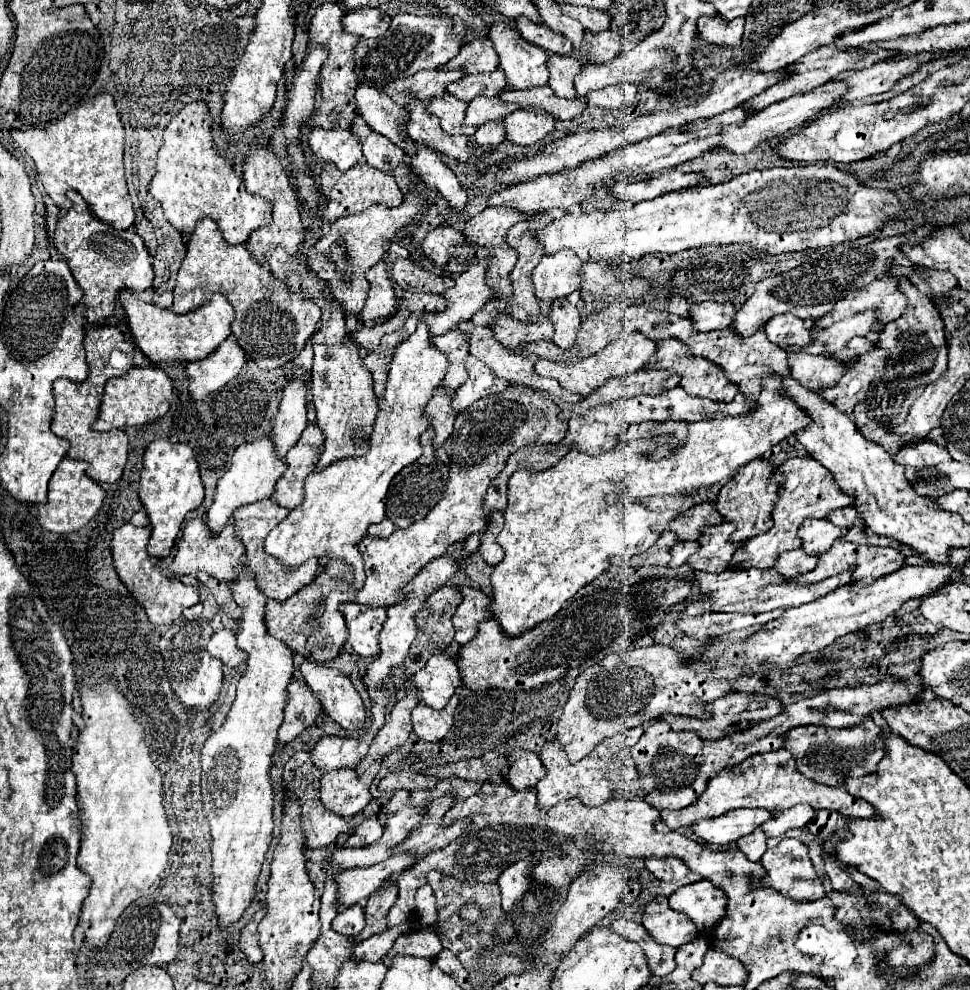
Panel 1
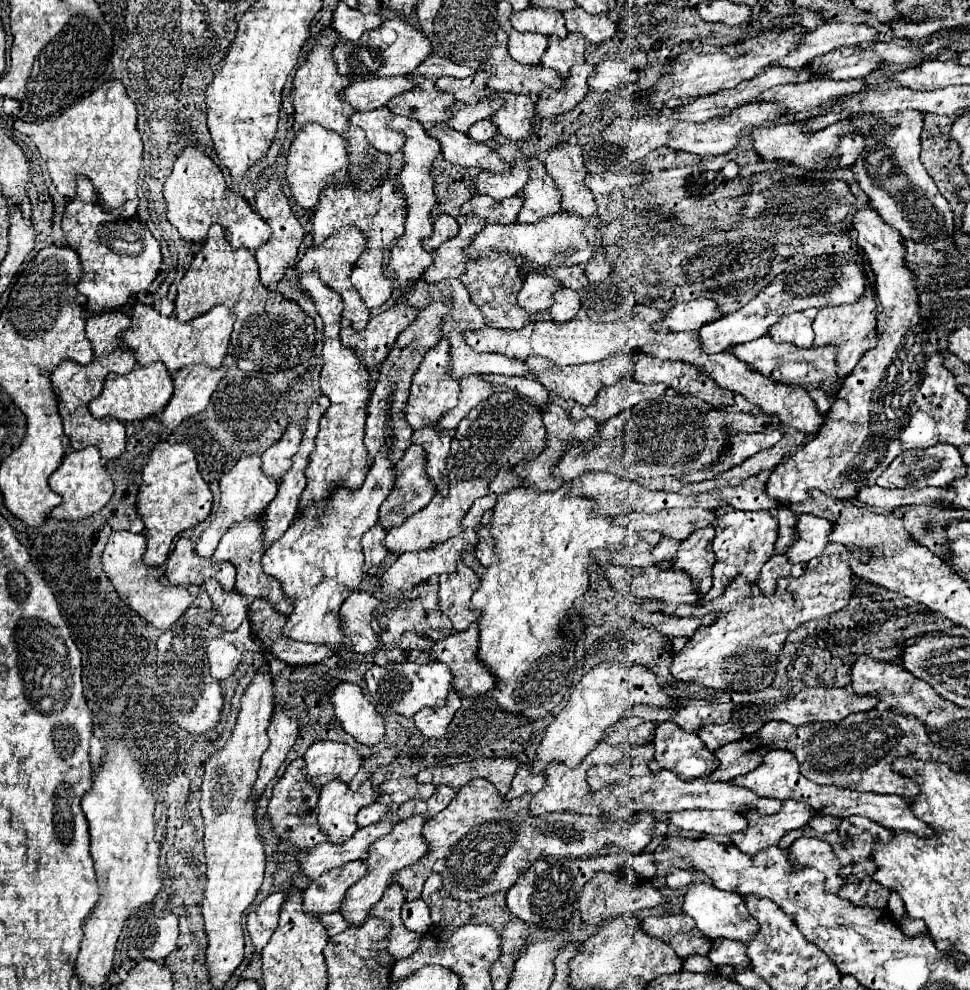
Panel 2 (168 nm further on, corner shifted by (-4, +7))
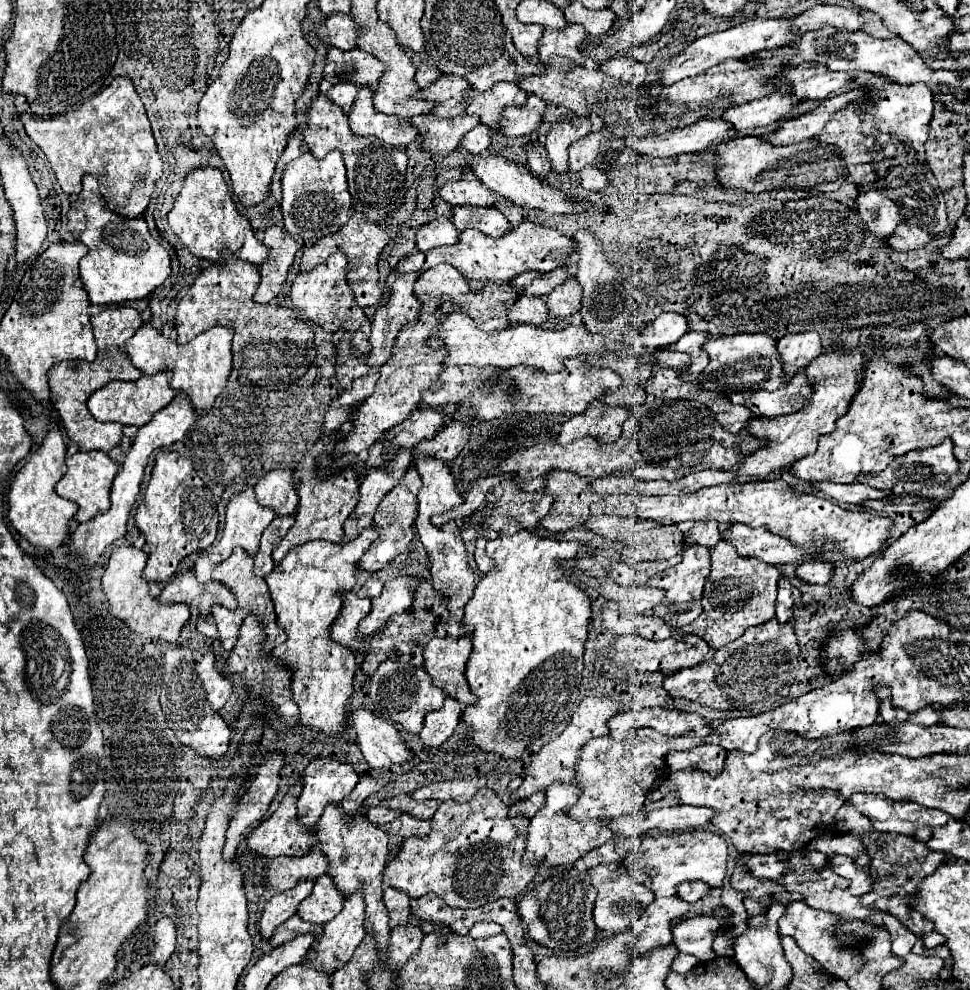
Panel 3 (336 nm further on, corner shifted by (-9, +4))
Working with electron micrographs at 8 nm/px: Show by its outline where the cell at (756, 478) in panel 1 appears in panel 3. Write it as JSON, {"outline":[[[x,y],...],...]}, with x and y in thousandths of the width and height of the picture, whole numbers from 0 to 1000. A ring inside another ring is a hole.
{"outline":[[[743,540],[743,546],[733,555],[733,581],[725,597],[725,619],[710,629],[710,639],[721,641],[733,656],[745,654],[766,641],[770,633],[785,631],[799,623],[801,585],[805,579],[799,571],[778,563],[760,561],[758,553]]]}

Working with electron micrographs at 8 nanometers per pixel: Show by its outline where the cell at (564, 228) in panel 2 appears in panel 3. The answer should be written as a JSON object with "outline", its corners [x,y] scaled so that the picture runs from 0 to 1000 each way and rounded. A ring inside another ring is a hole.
{"outline":[[[537,225],[535,229],[523,233],[516,239],[502,239],[496,233],[481,231],[475,235],[473,243],[469,247],[457,247],[457,249],[446,249],[444,254],[438,256],[428,256],[409,268],[413,276],[424,276],[424,274],[440,274],[453,266],[465,266],[477,278],[484,282],[486,292],[496,292],[500,284],[527,284],[533,278],[541,274],[570,274],[574,270],[587,270],[593,272],[597,266],[597,245],[591,239],[578,237],[574,231],[554,227],[554,225]]]}

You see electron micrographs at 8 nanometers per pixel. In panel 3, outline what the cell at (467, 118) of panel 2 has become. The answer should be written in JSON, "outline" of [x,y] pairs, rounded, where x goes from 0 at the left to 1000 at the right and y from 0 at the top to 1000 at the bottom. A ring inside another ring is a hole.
{"outline":[[[428,116],[422,120],[434,136],[434,146],[442,155],[465,155],[473,148],[475,140],[481,132],[492,128],[496,122],[490,116],[473,116],[473,118],[451,118],[451,116]]]}

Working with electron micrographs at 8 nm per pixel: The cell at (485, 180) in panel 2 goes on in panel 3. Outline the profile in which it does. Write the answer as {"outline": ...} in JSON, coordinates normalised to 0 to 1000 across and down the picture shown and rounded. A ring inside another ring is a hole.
{"outline":[[[484,181],[484,183],[467,183],[461,185],[453,191],[453,197],[465,205],[465,207],[500,207],[508,209],[512,197],[498,189],[494,181]]]}

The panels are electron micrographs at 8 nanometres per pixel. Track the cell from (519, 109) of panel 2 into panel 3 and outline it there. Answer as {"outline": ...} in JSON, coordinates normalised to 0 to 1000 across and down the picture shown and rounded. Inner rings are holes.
{"outline":[[[512,84],[506,92],[500,94],[486,90],[486,96],[481,98],[481,114],[496,118],[496,124],[506,132],[514,132],[514,122],[525,106],[539,108],[543,104],[543,98],[537,98],[537,88],[533,88],[533,84]]]}

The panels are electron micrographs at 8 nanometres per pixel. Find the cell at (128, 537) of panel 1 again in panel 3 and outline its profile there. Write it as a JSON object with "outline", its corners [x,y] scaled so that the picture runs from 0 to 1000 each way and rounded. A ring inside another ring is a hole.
{"outline":[[[125,551],[119,553],[112,561],[110,575],[106,579],[106,597],[110,601],[114,619],[123,625],[127,625],[139,639],[145,639],[149,643],[166,645],[172,649],[180,649],[185,643],[187,633],[195,625],[195,613],[191,609],[164,609],[154,601],[154,589],[147,585],[147,575],[153,561],[147,555],[135,553],[135,551]]]}

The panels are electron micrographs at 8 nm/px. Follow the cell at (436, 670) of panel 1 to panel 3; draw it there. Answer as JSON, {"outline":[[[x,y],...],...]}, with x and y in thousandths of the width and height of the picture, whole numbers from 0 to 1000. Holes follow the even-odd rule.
{"outline":[[[395,668],[391,676],[382,682],[382,694],[380,694],[380,704],[387,716],[387,722],[401,728],[401,730],[411,730],[424,740],[432,740],[436,734],[436,726],[442,718],[451,718],[457,714],[459,708],[459,698],[457,694],[451,694],[440,682],[436,674],[420,672],[420,670],[409,670],[409,668]]]}

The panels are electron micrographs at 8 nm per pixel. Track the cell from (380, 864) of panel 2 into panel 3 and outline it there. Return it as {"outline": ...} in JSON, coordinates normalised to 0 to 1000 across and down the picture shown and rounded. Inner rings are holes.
{"outline":[[[370,896],[356,908],[352,922],[335,934],[335,946],[323,955],[316,971],[335,983],[343,983],[356,969],[362,969],[368,955],[374,951],[378,942],[374,932],[376,908],[374,898]]]}

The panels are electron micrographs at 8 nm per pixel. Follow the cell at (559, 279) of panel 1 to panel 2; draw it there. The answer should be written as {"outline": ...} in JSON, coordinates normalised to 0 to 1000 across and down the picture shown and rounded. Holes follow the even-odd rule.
{"outline":[[[546,275],[544,281],[540,283],[538,293],[534,295],[534,307],[542,315],[557,317],[557,315],[561,315],[561,313],[567,311],[569,299],[571,299],[571,295],[575,291],[577,291],[575,283],[571,283],[571,281],[563,279],[563,277]]]}

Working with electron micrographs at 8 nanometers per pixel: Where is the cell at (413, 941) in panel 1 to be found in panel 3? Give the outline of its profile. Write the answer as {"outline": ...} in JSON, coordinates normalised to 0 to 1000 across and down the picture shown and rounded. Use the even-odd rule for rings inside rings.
{"outline":[[[399,896],[395,902],[395,912],[399,916],[399,924],[401,924],[401,934],[409,936],[409,934],[418,934],[424,918],[422,918],[422,904],[418,904],[411,898]]]}

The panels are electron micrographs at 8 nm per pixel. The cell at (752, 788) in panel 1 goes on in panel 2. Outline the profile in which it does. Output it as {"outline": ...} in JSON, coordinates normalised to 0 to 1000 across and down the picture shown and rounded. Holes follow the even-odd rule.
{"outline":[[[798,758],[792,760],[788,766],[788,772],[781,774],[779,778],[761,784],[755,792],[759,794],[767,794],[775,800],[779,800],[784,806],[802,806],[802,808],[827,808],[831,812],[835,812],[841,820],[847,822],[856,822],[856,824],[893,824],[899,830],[915,836],[915,838],[934,838],[934,840],[944,840],[946,844],[959,844],[959,840],[963,840],[957,832],[951,832],[951,828],[946,828],[942,824],[942,820],[938,818],[938,808],[930,806],[930,804],[915,804],[915,802],[903,802],[903,800],[878,800],[874,796],[862,796],[862,794],[845,794],[839,792],[835,788],[831,788],[825,780],[823,780],[823,770],[816,764],[816,760],[812,758]]]}

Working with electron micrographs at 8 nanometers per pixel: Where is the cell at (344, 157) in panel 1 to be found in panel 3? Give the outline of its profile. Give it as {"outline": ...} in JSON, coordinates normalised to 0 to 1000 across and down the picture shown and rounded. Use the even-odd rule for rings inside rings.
{"outline":[[[321,153],[310,155],[306,161],[296,165],[290,179],[290,187],[292,187],[290,213],[294,231],[310,245],[314,247],[325,245],[333,237],[341,237],[358,225],[362,197],[358,193],[356,165],[349,153],[341,153],[333,161],[327,161],[325,157],[321,157]]]}

